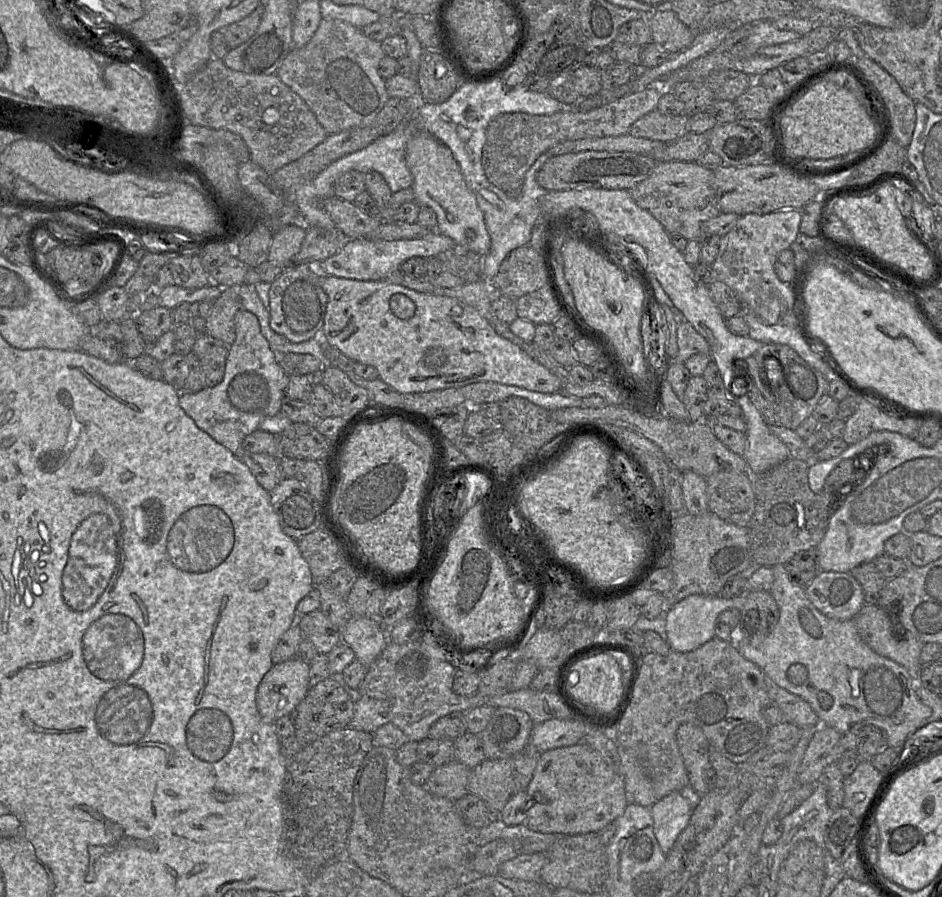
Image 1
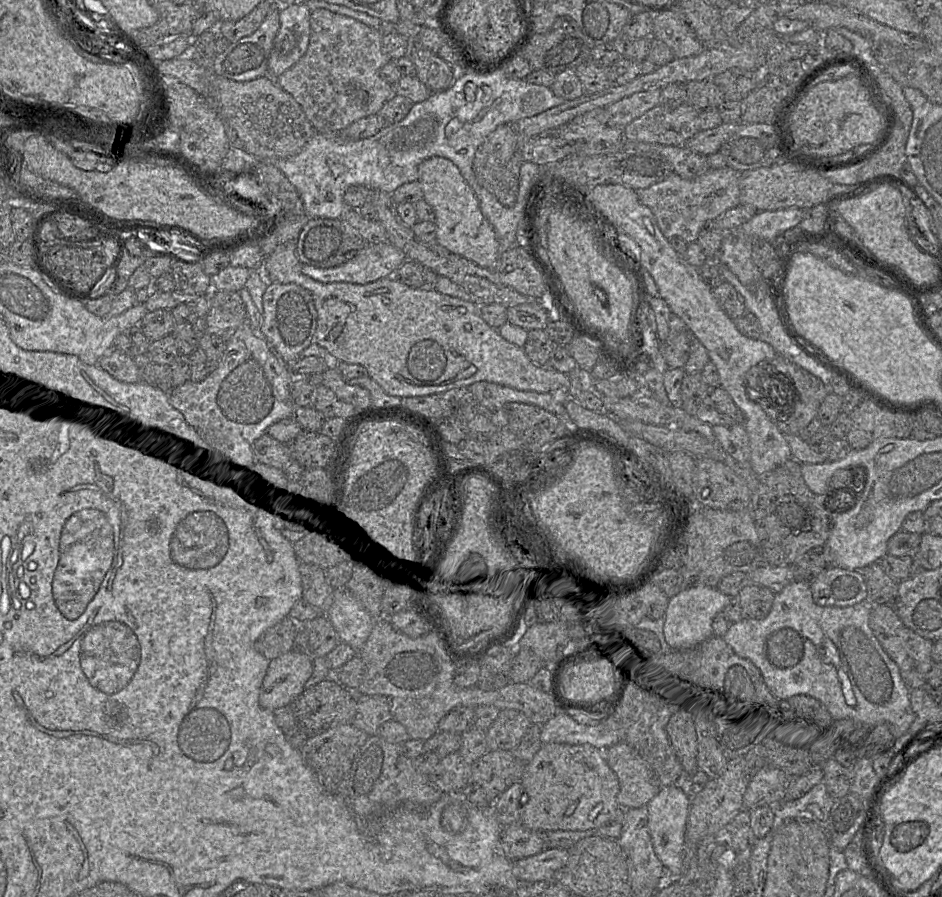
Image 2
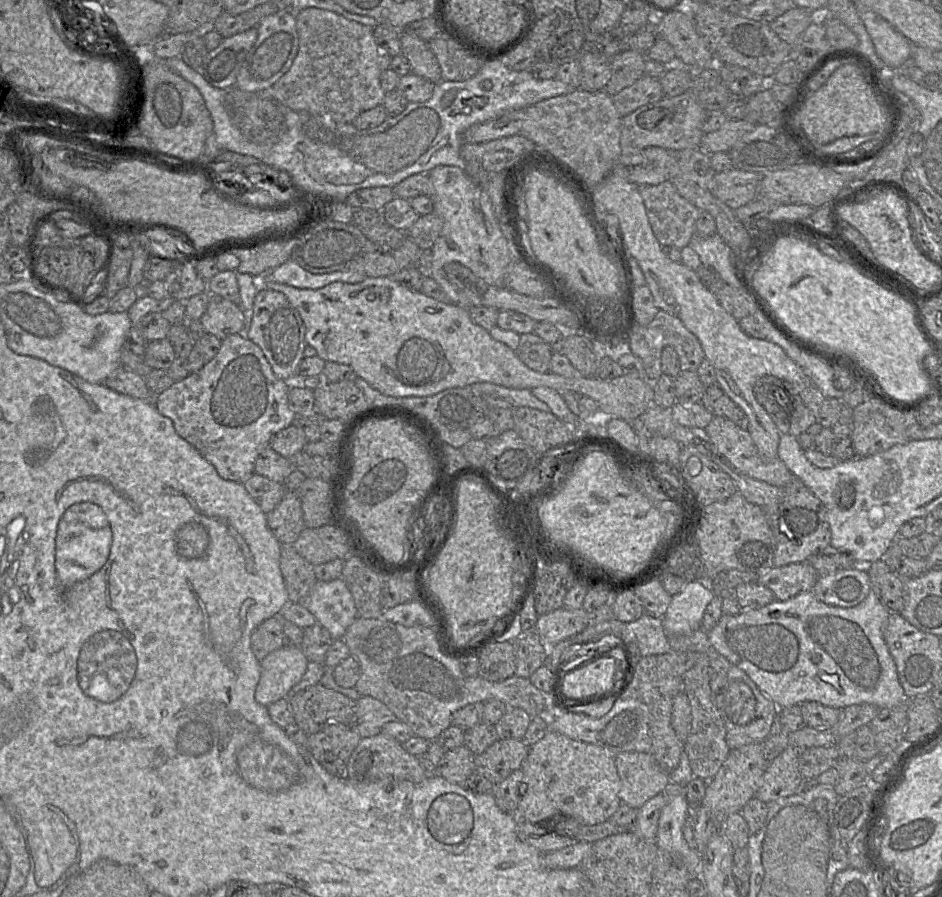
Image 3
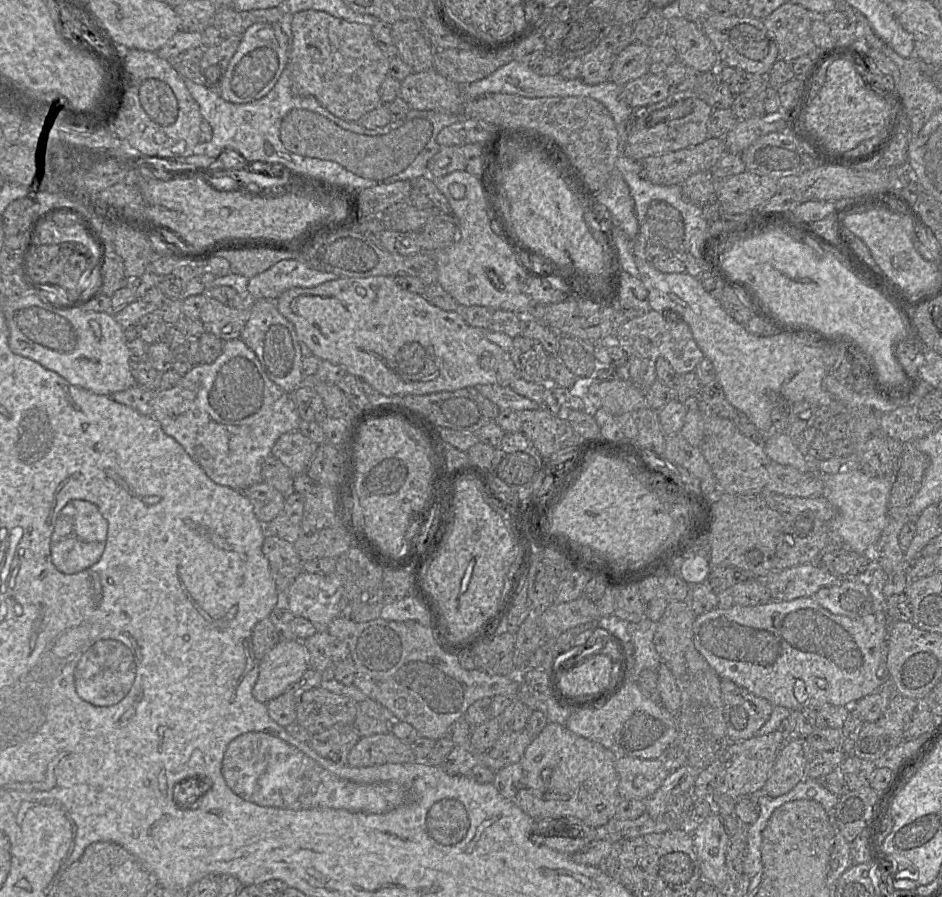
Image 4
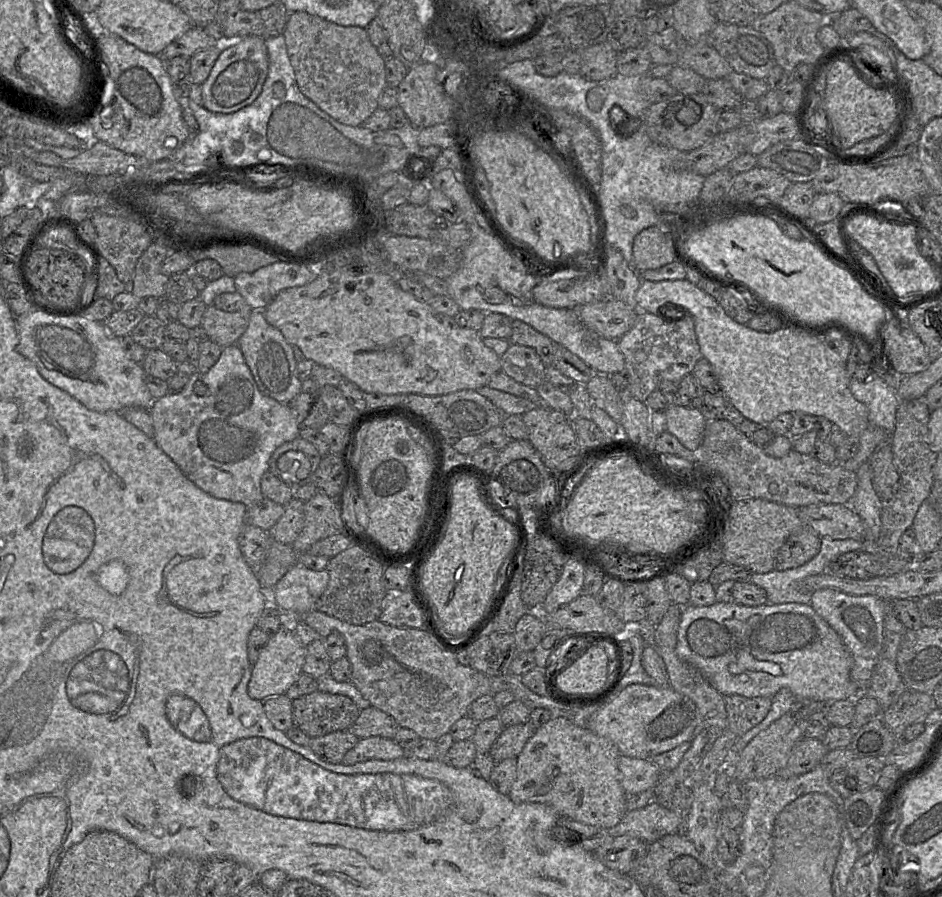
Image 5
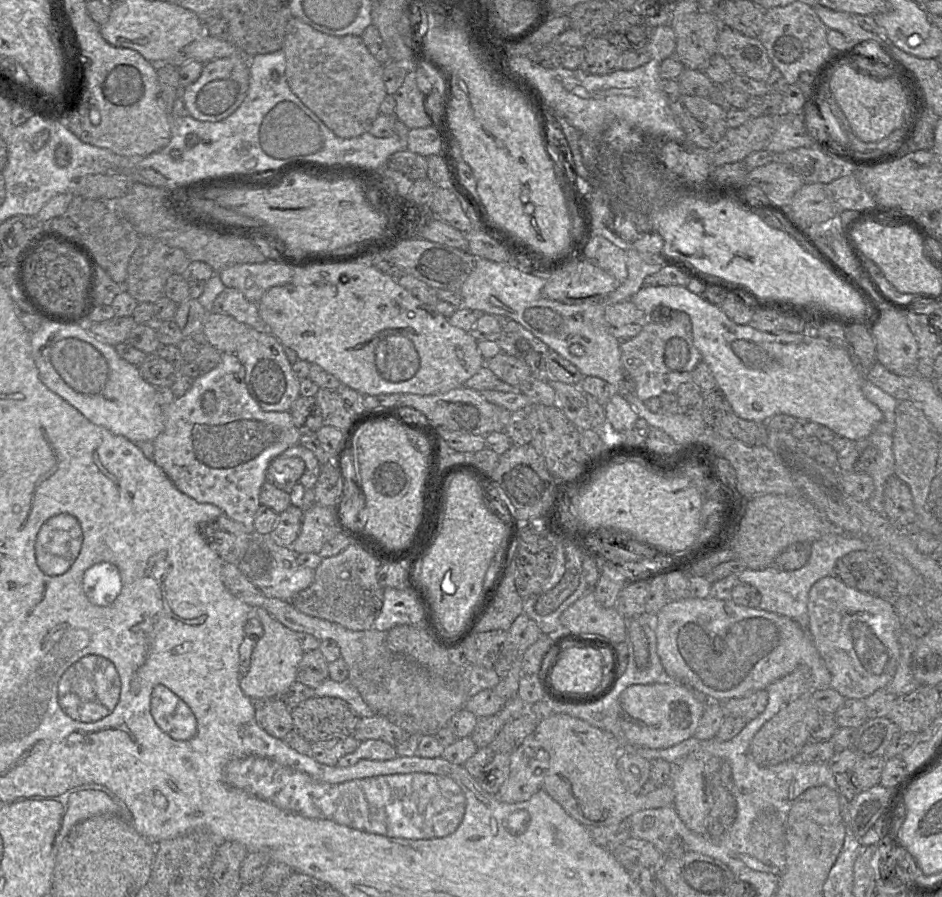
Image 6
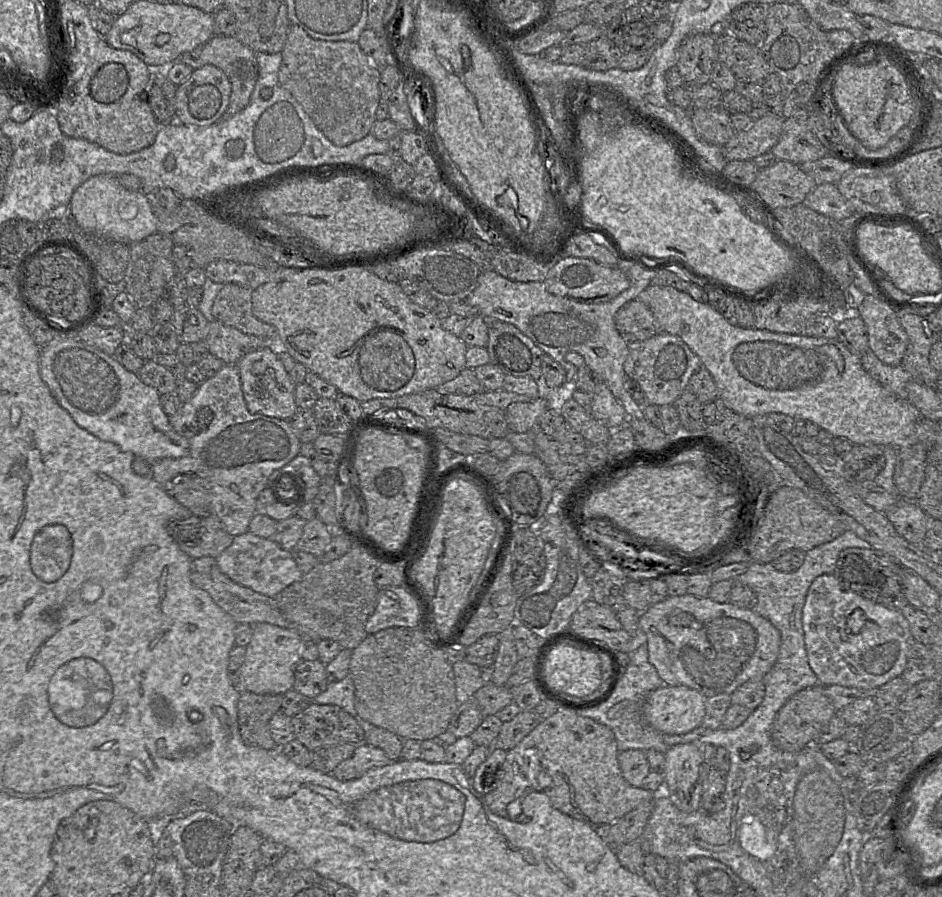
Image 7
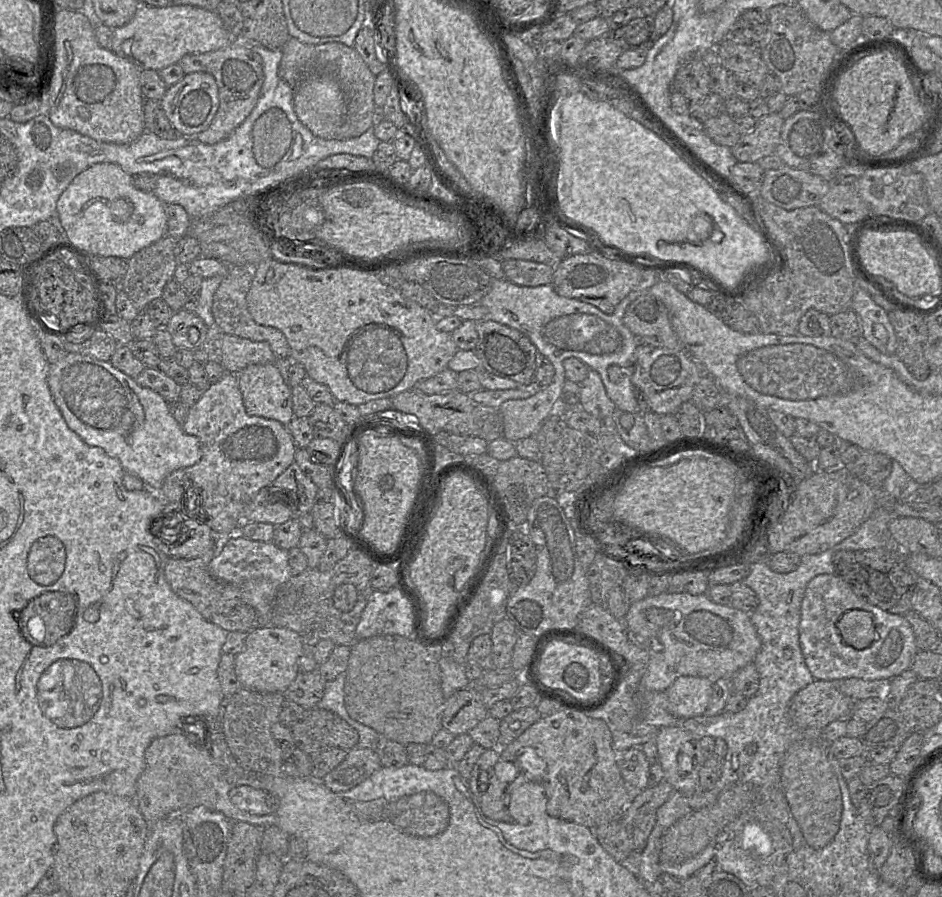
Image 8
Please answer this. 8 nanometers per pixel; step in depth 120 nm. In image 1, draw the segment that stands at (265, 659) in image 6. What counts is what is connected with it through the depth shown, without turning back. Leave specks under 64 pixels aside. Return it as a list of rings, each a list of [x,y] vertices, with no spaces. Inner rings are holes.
[[[298,658],[274,664],[263,676],[256,691],[256,705],[261,718],[274,723],[283,716],[291,716],[309,691],[310,665]]]

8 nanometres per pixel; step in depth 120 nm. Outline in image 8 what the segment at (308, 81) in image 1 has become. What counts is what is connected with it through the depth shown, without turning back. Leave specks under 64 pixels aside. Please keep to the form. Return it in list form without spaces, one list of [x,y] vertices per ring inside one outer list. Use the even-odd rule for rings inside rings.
[[[290,37],[281,50],[282,59],[278,75],[292,89],[298,88],[310,77],[332,77],[338,82],[344,94],[346,114],[345,122],[336,128],[336,139],[357,137],[370,127],[374,127],[372,116],[376,105],[373,90],[376,76],[369,70],[354,47],[338,42],[306,44]]]

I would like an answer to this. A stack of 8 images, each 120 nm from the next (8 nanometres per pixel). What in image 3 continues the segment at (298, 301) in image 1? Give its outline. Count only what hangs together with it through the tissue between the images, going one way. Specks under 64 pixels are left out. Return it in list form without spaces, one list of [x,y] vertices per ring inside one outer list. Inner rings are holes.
[[[260,288],[257,292],[248,328],[245,331],[248,339],[260,347],[273,372],[285,381],[297,379],[298,366],[306,347],[305,325],[296,308],[281,292]]]

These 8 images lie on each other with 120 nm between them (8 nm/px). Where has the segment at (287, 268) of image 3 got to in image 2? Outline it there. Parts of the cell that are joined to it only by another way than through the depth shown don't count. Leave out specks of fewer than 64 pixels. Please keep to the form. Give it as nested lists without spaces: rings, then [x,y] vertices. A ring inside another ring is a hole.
[[[387,241],[369,244],[352,259],[339,266],[317,268],[302,265],[301,272],[322,283],[366,284],[383,277],[392,277],[406,260],[405,253]]]

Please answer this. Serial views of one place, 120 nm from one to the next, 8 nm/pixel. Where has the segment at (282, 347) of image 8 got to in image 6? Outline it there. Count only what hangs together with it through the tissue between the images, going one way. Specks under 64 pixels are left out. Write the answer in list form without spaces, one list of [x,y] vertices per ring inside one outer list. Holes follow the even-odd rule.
[[[225,288],[214,300],[212,312],[233,317],[254,329],[265,328],[259,316],[257,303],[249,301],[239,290]]]

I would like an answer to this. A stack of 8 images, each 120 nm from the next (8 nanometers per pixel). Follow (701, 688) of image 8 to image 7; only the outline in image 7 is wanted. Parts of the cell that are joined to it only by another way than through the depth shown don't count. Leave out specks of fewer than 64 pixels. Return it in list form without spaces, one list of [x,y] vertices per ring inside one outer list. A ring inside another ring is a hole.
[[[664,685],[652,691],[643,715],[654,729],[665,734],[686,734],[702,725],[706,697],[684,685]]]

